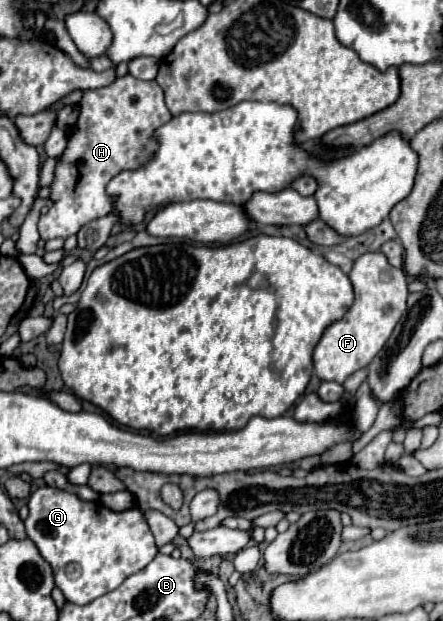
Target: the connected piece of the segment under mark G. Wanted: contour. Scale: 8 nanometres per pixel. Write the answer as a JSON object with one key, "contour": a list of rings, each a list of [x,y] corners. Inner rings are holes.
{"contour":[[[44,485],[30,495],[28,509],[30,509],[30,515],[24,521],[26,533],[36,543],[40,555],[52,565],[56,587],[64,593],[66,601],[70,603],[84,605],[84,603],[90,603],[90,599],[96,599],[98,591],[116,589],[128,575],[146,567],[158,553],[154,535],[144,519],[144,513],[138,507],[130,507],[118,513],[104,507],[100,501],[82,501],[72,491]]]}

